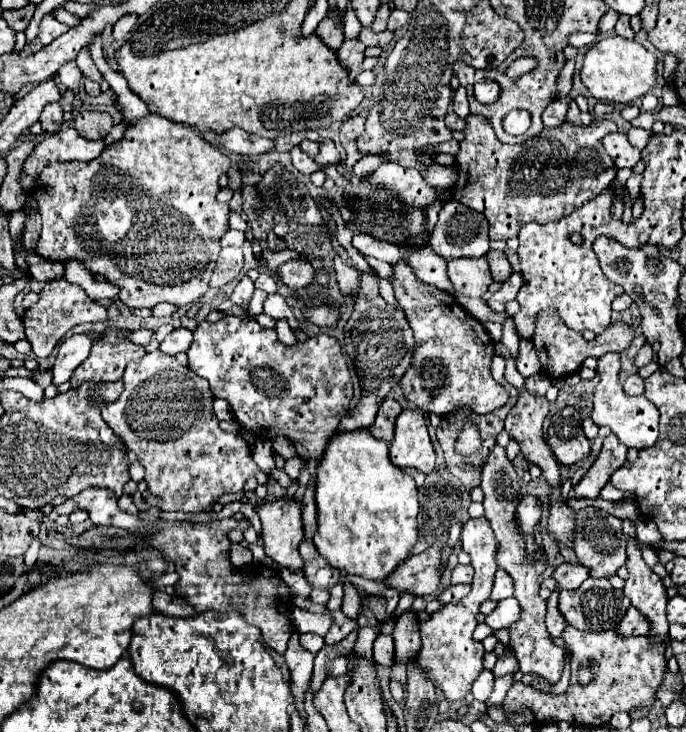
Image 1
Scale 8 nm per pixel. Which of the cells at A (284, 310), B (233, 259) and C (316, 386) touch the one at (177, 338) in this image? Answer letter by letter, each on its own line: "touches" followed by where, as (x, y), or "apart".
A: apart
B: apart
C: touches (191, 342)

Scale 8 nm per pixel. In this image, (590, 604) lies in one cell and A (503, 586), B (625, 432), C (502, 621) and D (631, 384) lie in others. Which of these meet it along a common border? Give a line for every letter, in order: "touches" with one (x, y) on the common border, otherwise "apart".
A: apart
B: apart
C: apart
D: apart

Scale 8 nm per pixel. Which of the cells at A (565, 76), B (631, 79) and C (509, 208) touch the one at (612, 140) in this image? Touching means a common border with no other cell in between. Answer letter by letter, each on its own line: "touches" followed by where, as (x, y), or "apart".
A: apart
B: apart
C: touches (606, 151)

